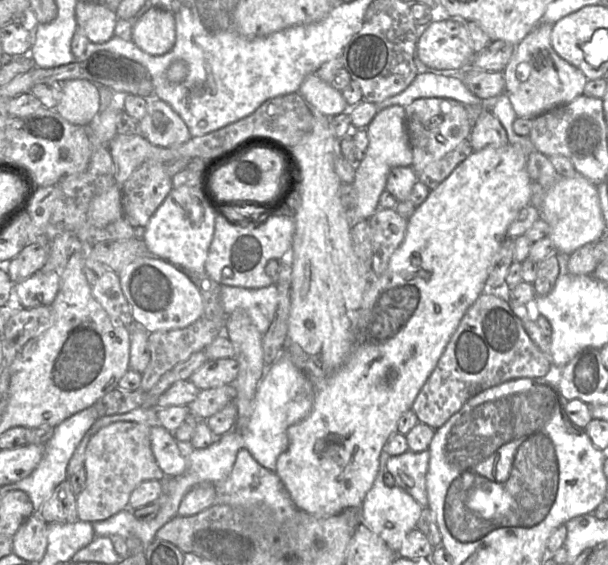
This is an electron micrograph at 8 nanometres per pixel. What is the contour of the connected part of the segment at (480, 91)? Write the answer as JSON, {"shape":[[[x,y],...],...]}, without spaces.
{"shape":[[[470,65],[463,72],[463,82],[480,99],[495,98],[506,92],[503,72],[489,72]]]}

